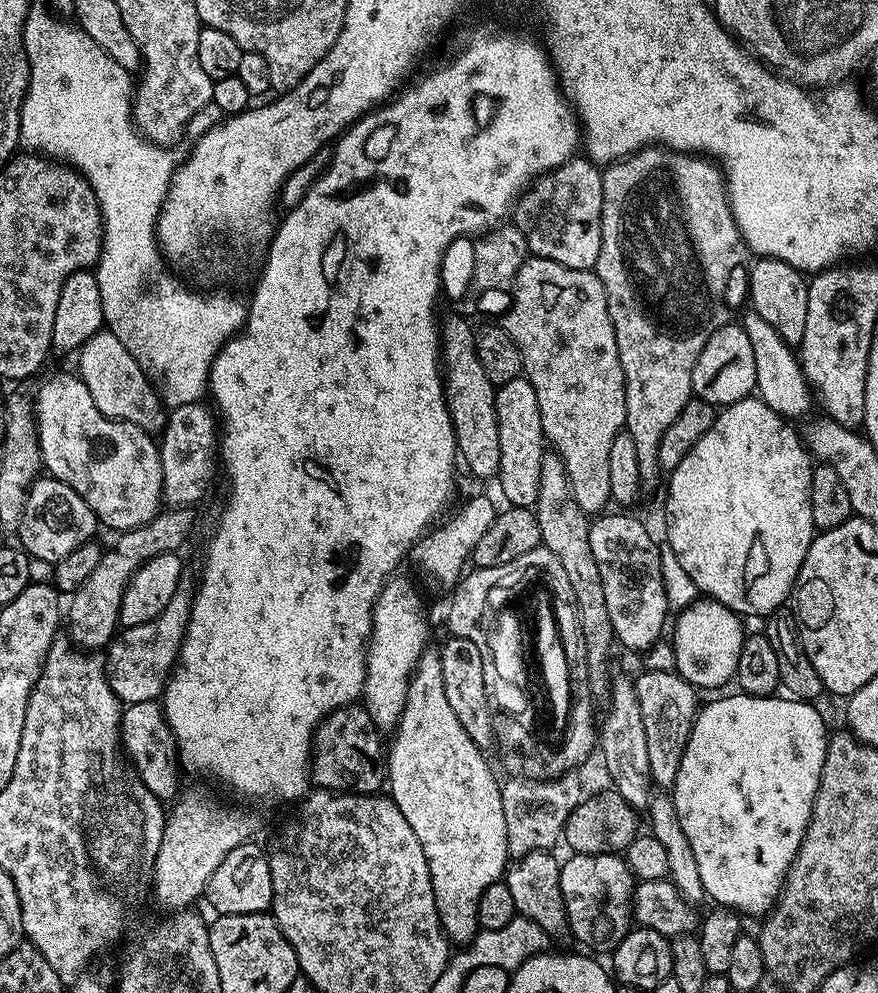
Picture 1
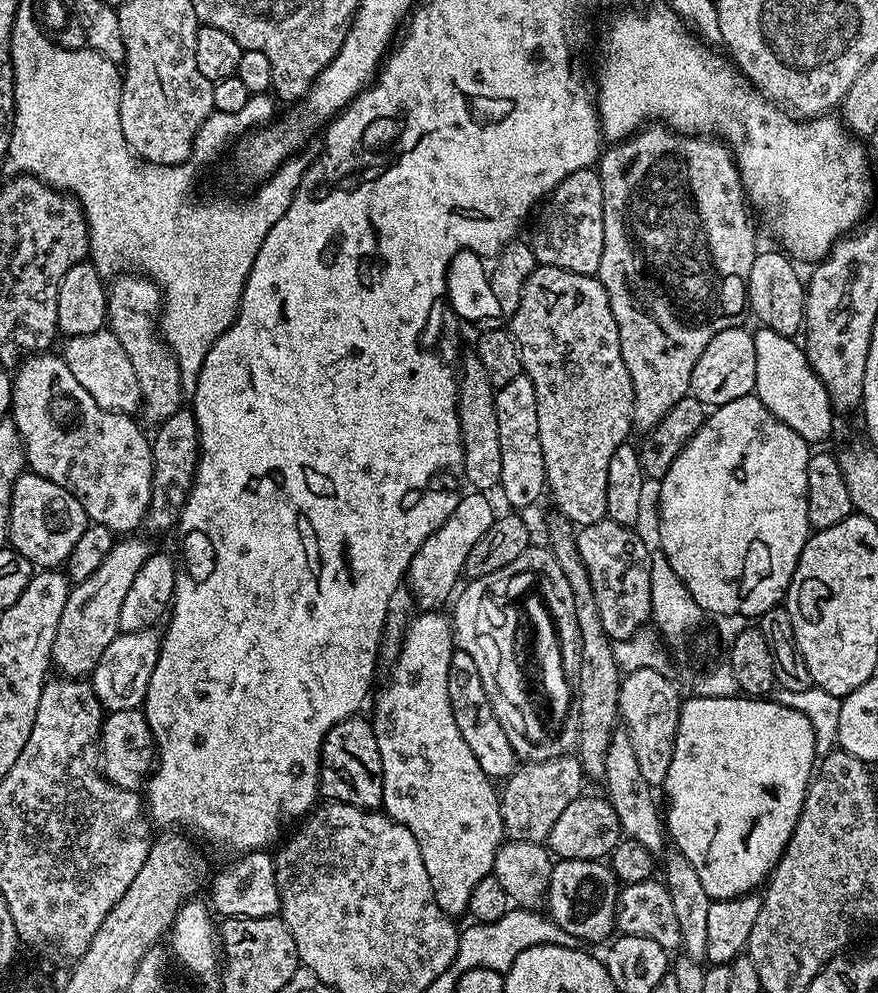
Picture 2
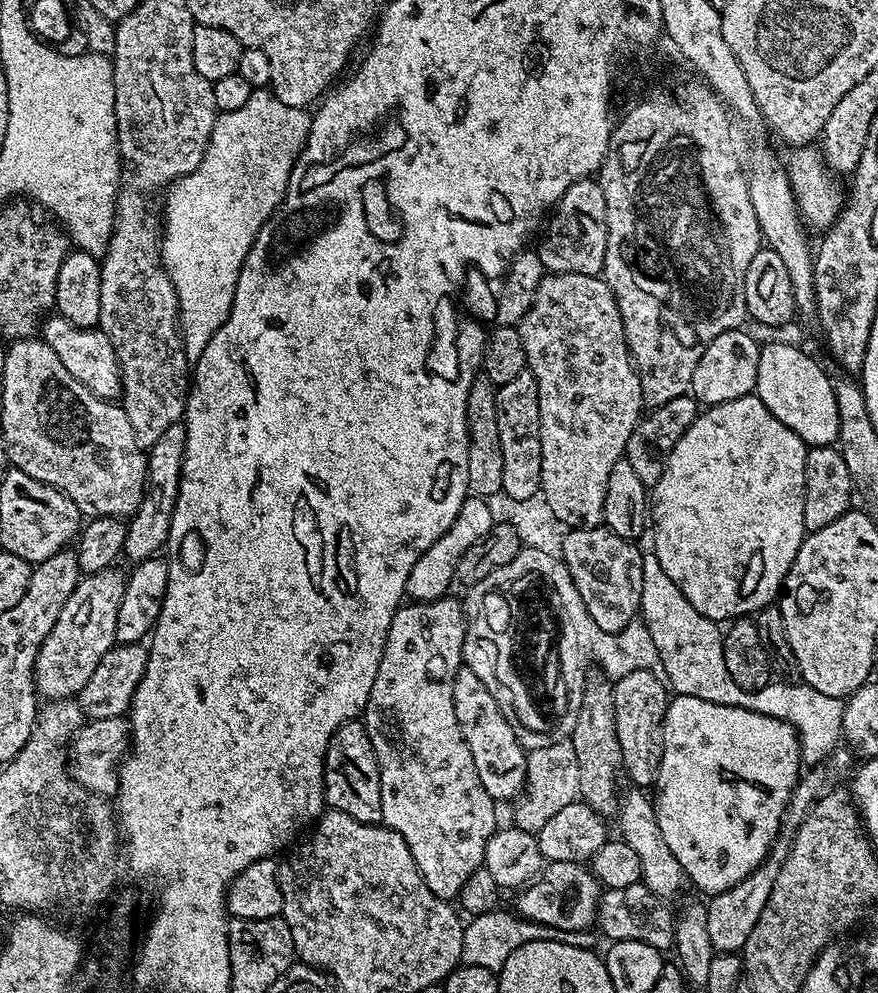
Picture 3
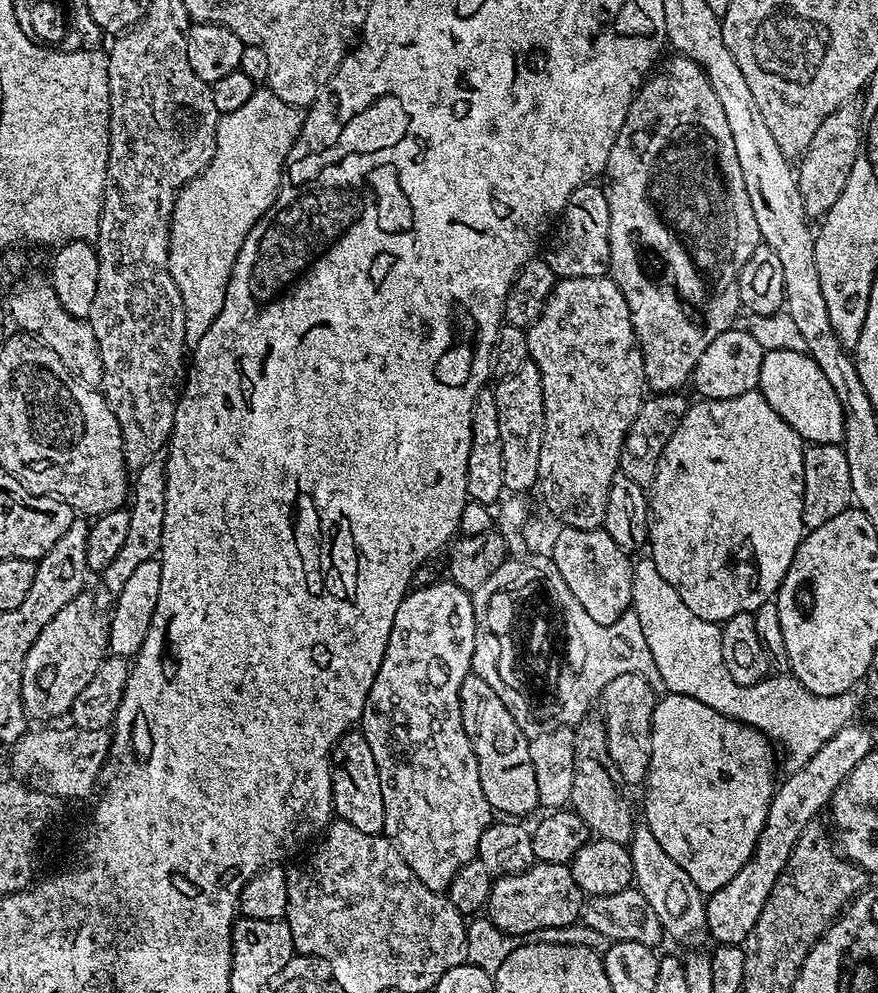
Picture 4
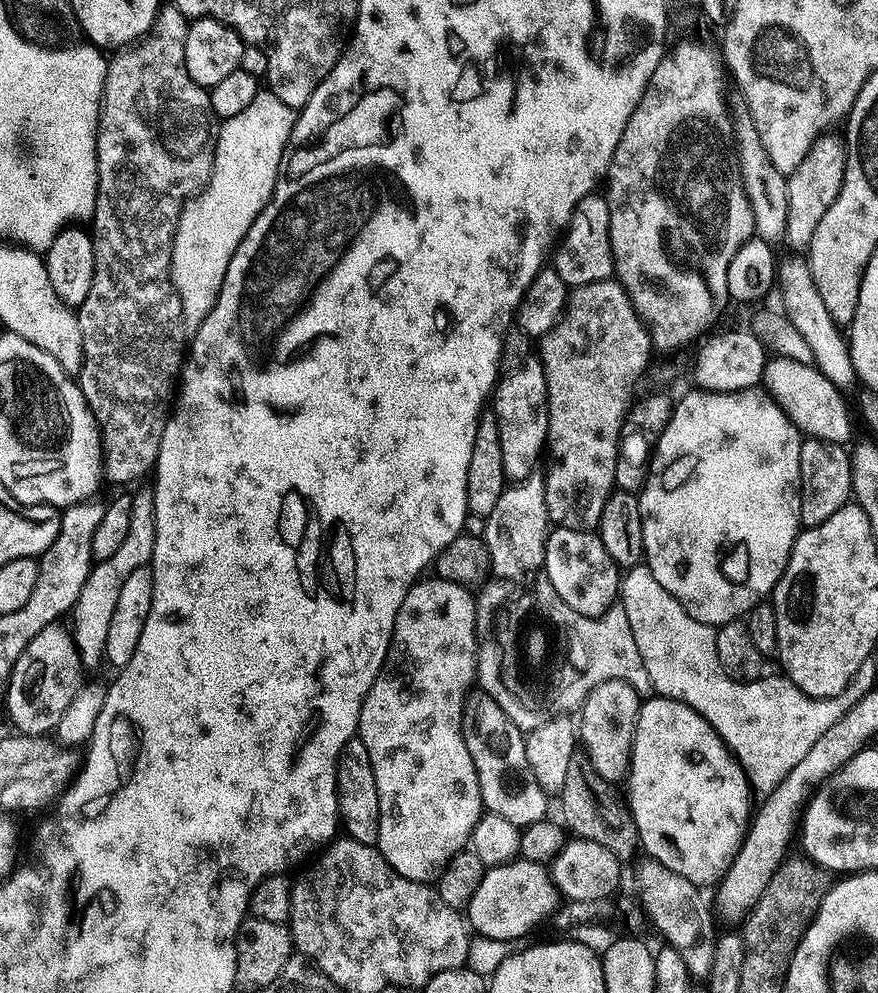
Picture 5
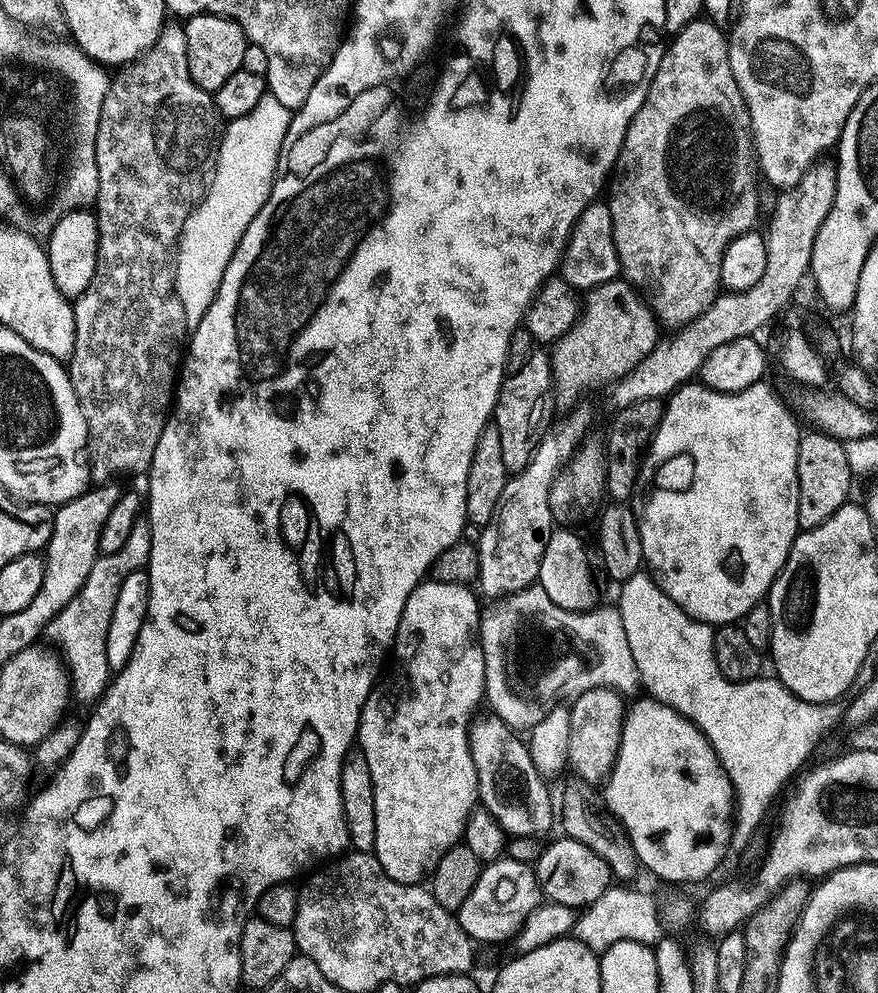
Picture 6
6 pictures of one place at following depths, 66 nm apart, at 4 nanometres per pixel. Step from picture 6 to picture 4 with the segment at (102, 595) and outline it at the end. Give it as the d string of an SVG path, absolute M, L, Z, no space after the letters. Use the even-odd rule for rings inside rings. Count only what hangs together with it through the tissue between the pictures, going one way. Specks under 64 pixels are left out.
M160 458L147 462L135 473L134 483L130 488L130 535L122 545L122 551L114 557L110 566L106 566L102 574L104 588L109 594L120 592L124 583L130 579L130 573L142 566L142 562L159 557L162 546L162 518L166 518L167 481L166 464Z

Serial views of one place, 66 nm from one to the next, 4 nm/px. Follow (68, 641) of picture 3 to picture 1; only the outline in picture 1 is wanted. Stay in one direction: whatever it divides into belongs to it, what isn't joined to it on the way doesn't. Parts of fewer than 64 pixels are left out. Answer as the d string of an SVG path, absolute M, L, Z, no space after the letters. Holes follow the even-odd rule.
M165 507L156 513L150 522L128 532L119 533L112 545L104 548L102 558L98 562L94 574L82 582L77 592L71 593L72 600L66 604L66 628L71 643L80 650L100 650L117 635L120 624L120 603L126 586L132 576L150 558L158 554L179 553L180 547L188 540L192 532L192 516L188 508Z

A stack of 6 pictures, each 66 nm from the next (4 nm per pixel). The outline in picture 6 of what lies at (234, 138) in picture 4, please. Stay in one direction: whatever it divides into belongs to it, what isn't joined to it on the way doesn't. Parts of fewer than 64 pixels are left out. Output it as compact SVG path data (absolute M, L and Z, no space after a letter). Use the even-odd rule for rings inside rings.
M265 94L250 110L248 116L237 120L227 121L222 135L218 140L218 151L215 153L215 172L212 184L201 198L200 203L188 213L186 222L181 226L180 242L176 249L176 263L174 265L174 291L176 297L182 302L182 310L186 314L186 326L189 330L196 328L198 322L210 310L214 298L218 294L218 286L222 286L222 274L226 274L226 266L230 266L230 258L242 238L246 234L246 226L266 206L268 196L272 192L272 184L276 181L276 167L282 150L282 142L286 130L290 126L294 112L293 109L282 106L278 98Z

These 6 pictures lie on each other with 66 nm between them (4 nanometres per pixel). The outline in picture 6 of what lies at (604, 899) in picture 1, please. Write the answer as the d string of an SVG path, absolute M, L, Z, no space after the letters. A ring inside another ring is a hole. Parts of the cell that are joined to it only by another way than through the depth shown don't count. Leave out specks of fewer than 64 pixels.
M499 858L487 863L480 871L470 897L456 910L456 917L469 937L480 942L504 942L513 939L523 923L544 900L543 889L535 869L511 858Z

